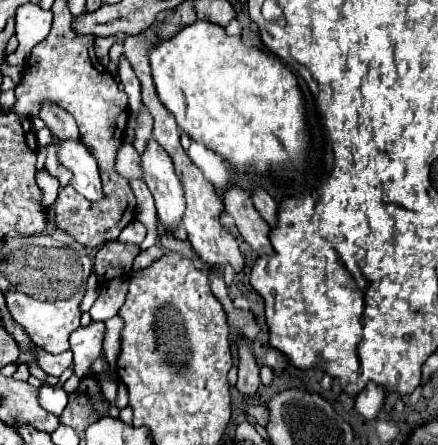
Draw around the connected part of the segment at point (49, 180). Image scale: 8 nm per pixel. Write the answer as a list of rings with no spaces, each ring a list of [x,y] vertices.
[[[38,173],[36,175],[36,183],[38,183],[38,187],[40,187],[40,191],[42,191],[42,199],[40,199],[40,209],[42,211],[48,211],[50,209],[50,205],[52,205],[52,201],[56,199],[56,195],[58,195],[58,185],[56,185],[56,179],[54,177],[48,177],[46,173]]]

